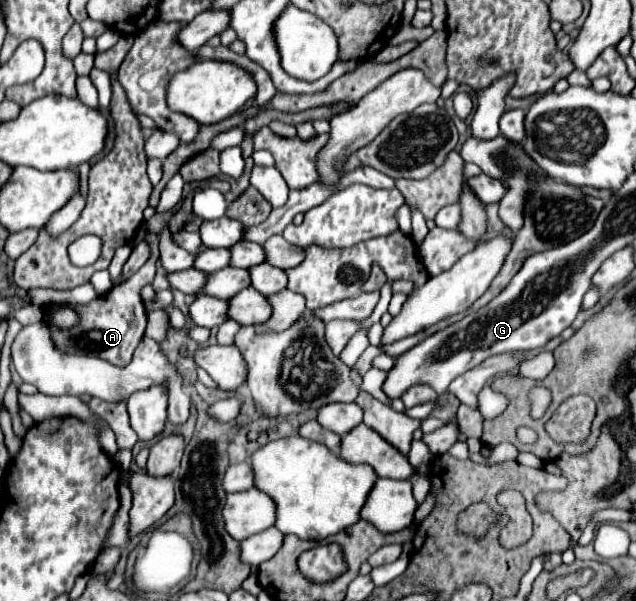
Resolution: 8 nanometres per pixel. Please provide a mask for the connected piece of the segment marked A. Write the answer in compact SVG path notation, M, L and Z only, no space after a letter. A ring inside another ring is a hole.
M150 233L150 235L146 235L146 241L152 247L152 257L130 279L112 287L106 295L102 295L86 305L70 305L78 315L82 315L82 323L78 321L78 325L74 325L74 329L58 329L56 325L50 325L50 335L54 337L54 345L58 345L58 349L62 349L66 353L102 357L104 361L110 361L114 365L128 365L128 361L132 359L134 347L140 343L144 329L146 329L146 311L142 305L140 289L146 283L152 283L156 263L158 263L158 235Z

